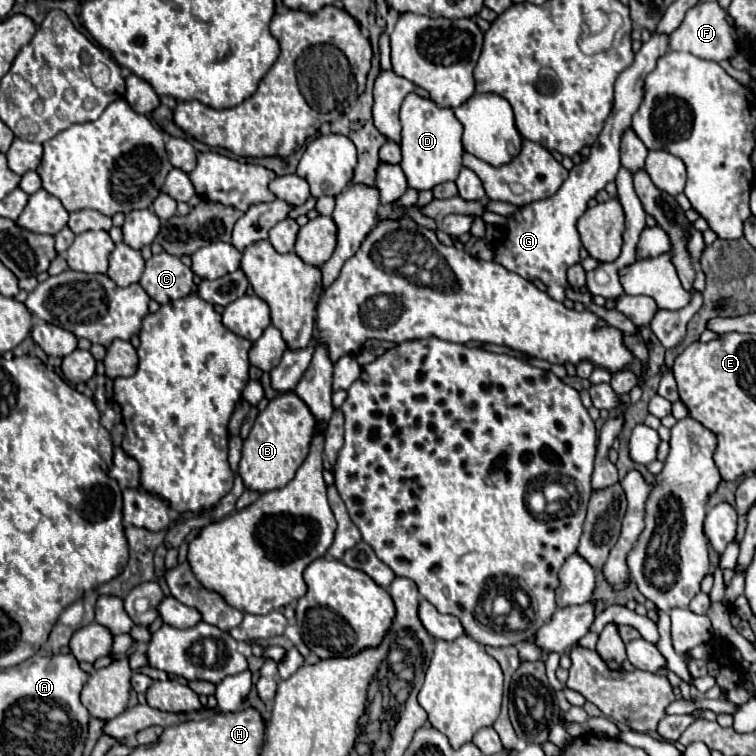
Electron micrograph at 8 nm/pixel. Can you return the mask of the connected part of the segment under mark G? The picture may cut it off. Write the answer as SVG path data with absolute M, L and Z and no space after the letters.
M652 34L648 42L642 44L642 48L636 52L634 62L616 78L614 84L614 108L610 116L604 122L604 128L598 136L598 140L590 148L590 156L576 164L570 170L570 176L566 182L558 188L558 192L550 198L526 204L518 214L508 216L510 224L506 228L506 236L500 240L500 246L494 248L494 260L502 264L506 270L520 274L526 280L538 278L546 284L548 294L556 302L564 302L564 290L568 288L566 282L566 270L568 266L580 262L580 236L576 230L578 218L584 214L588 200L596 196L598 190L602 190L608 182L612 182L620 170L620 138L624 130L630 128L632 114L638 110L642 96L644 96L644 78L654 70L660 56L664 56L668 50L668 36L666 34Z

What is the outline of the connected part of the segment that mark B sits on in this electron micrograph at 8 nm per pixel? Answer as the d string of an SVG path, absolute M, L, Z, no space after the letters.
M284 392L274 400L270 400L268 406L258 414L242 446L238 474L242 476L244 486L256 492L268 492L286 486L286 482L294 478L298 466L304 462L310 450L314 428L316 428L314 414L310 414L310 408L294 392Z

